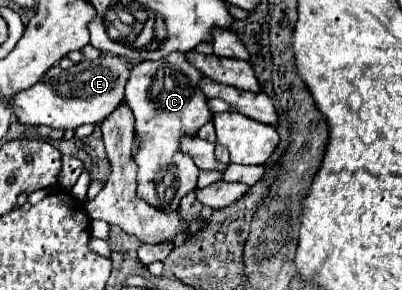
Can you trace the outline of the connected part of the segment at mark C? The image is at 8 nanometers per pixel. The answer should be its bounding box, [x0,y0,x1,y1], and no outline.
[126,53,214,211]

